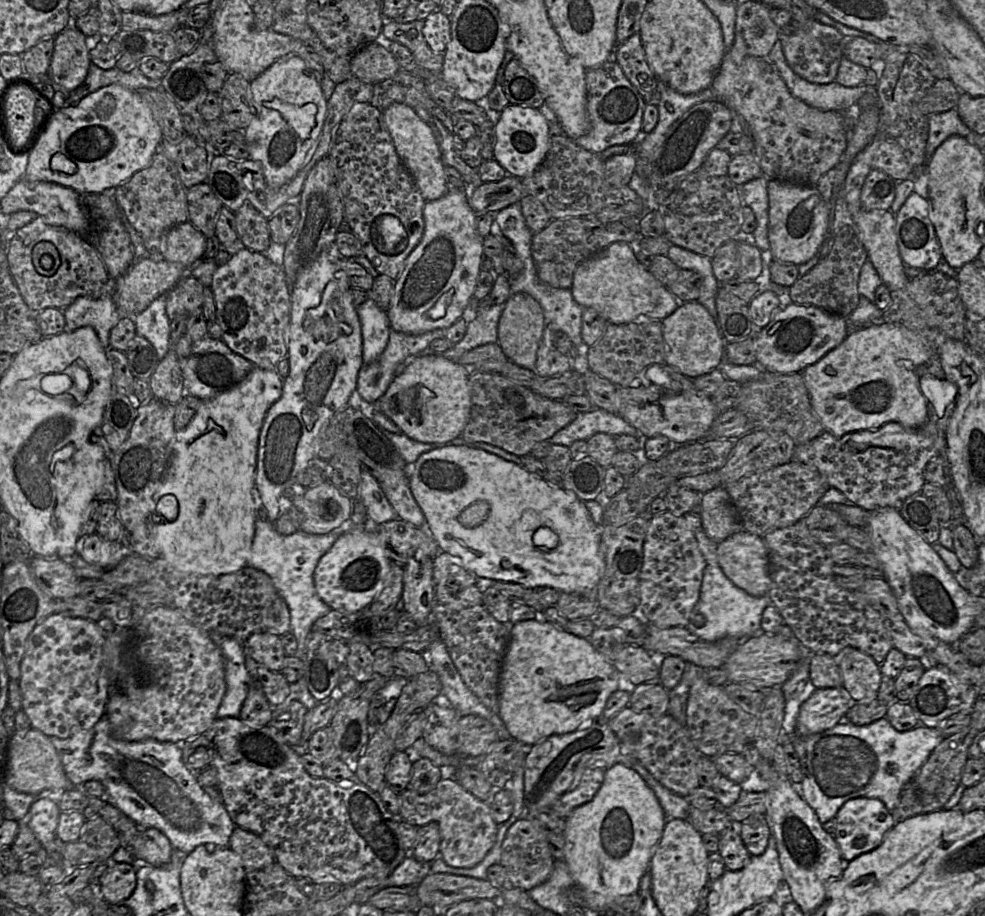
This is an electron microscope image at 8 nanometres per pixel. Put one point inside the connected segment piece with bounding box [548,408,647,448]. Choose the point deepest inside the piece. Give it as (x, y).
(585, 425)

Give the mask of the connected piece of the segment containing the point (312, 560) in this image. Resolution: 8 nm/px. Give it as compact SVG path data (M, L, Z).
M257 489L253 497L258 504L258 522L251 546L248 566L266 573L272 580L278 593L285 600L290 613L290 632L297 641L295 657L304 662L306 639L312 631L314 622L327 615L332 610L318 595L314 584L314 571L320 558L332 547L335 541L353 528L353 522L348 519L338 528L326 534L308 534L297 530L290 535L282 535L275 529L275 523L268 518L267 510L261 504Z

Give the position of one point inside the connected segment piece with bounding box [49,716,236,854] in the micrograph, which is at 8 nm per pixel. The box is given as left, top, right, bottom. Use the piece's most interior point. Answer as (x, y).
(147, 780)

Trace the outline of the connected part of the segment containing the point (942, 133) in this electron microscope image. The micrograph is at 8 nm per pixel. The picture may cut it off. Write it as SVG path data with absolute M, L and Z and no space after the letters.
M956 108L929 115L929 132L926 143L927 160L948 137L952 135L967 138L969 128L961 120Z

